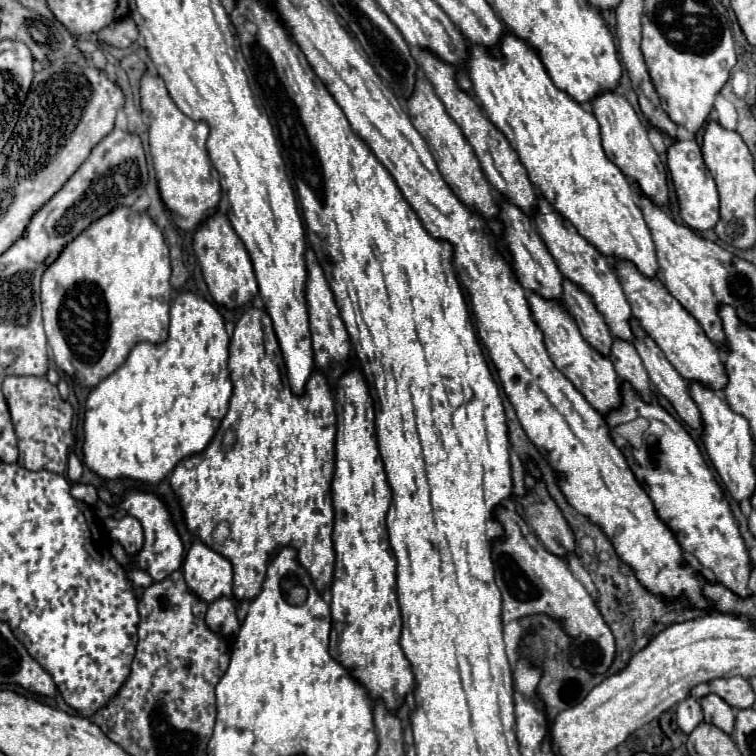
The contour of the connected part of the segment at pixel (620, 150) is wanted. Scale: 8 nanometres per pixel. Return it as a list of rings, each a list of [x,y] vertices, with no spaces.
[[[603,93],[593,99],[591,109],[601,127],[601,143],[603,143],[607,159],[613,161],[625,173],[625,177],[629,177],[633,183],[639,185],[639,191],[643,197],[649,197],[649,201],[653,201],[653,205],[667,207],[669,189],[667,189],[665,167],[663,167],[659,155],[655,153],[655,149],[651,147],[651,143],[647,139],[647,129],[641,125],[639,117],[633,111],[633,107],[629,105],[629,101],[617,93]]]

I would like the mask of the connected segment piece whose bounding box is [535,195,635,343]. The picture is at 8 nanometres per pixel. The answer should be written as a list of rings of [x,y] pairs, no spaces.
[[[539,195],[539,217],[535,219],[535,225],[539,229],[539,235],[541,235],[543,243],[547,245],[549,253],[553,255],[559,271],[563,273],[563,277],[573,281],[583,293],[587,293],[593,299],[597,311],[603,315],[605,323],[609,325],[611,335],[615,339],[623,339],[623,341],[633,343],[635,333],[631,329],[631,317],[633,317],[631,307],[629,307],[627,297],[625,297],[625,293],[621,289],[621,283],[619,283],[619,279],[615,275],[615,269],[611,269],[611,261],[607,261],[605,255],[597,253],[595,247],[591,247],[575,231],[575,227],[571,223],[567,223],[563,217],[559,217],[541,195]]]

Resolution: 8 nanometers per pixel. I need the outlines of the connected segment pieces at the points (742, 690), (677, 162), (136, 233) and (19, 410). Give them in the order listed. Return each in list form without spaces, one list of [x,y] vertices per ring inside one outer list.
[[[721,677],[691,689],[691,695],[697,699],[703,699],[709,693],[719,695],[721,699],[725,699],[725,703],[729,703],[735,709],[749,709],[755,703],[755,693],[745,677]]]
[[[691,139],[691,141],[675,141],[667,149],[667,167],[675,185],[675,193],[679,199],[679,213],[685,225],[689,225],[693,231],[707,231],[713,229],[719,221],[719,195],[715,181],[705,167],[701,147]]]
[[[119,205],[113,213],[99,217],[81,231],[59,253],[43,277],[41,277],[41,305],[47,343],[53,351],[53,359],[61,371],[69,373],[79,385],[95,387],[101,379],[111,375],[129,355],[131,347],[139,341],[163,343],[169,327],[171,305],[171,263],[169,247],[157,223],[147,211],[135,211]]]
[[[5,377],[3,381],[3,395],[9,405],[11,421],[15,427],[15,435],[19,441],[19,463],[25,469],[31,471],[53,471],[53,473],[65,473],[67,469],[67,453],[75,445],[75,433],[73,433],[73,407],[69,401],[63,401],[57,387],[47,381],[47,377]]]

